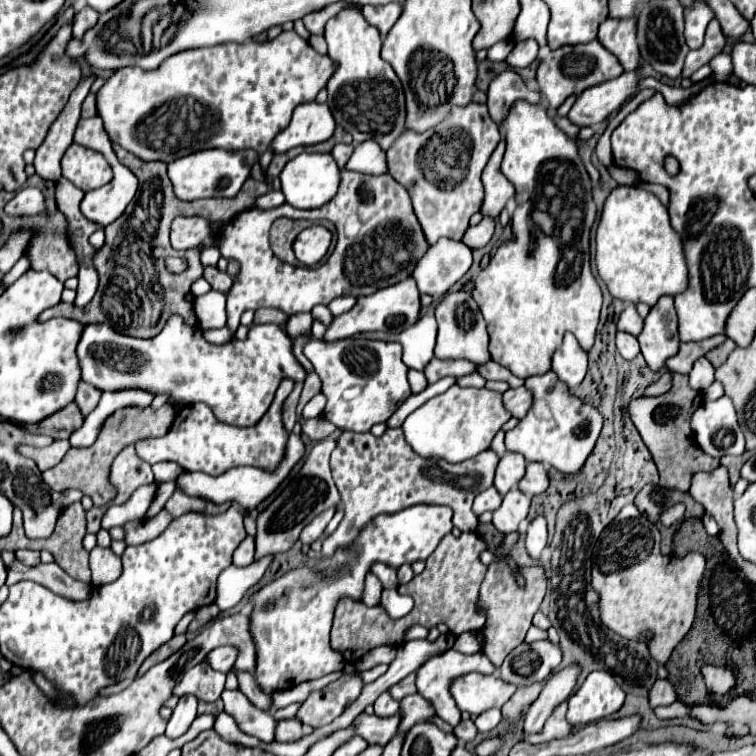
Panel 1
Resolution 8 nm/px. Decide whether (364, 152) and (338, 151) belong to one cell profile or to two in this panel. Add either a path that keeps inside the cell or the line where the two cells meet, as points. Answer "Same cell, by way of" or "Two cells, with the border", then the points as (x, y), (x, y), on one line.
Two cells, with the border (344, 170), (347, 161), (351, 158), (351, 153), (354, 149), (354, 144)

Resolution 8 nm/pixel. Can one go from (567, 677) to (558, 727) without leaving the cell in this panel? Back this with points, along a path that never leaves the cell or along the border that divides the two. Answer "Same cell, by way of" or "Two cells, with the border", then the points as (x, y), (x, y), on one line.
Two cells, with the border (524, 734), (540, 733), (547, 719), (555, 712), (555, 709), (564, 702), (568, 702)

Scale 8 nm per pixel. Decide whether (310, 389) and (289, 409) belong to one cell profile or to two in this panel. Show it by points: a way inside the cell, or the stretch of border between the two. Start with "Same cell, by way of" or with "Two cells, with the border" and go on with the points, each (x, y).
Two cells, with the border (298, 421), (297, 405), (299, 404), (301, 393), (303, 392), (303, 384)

